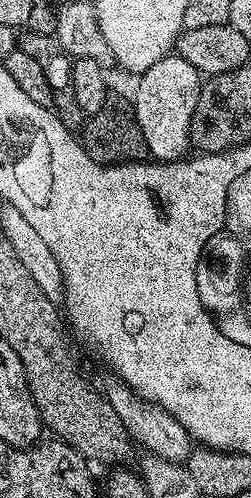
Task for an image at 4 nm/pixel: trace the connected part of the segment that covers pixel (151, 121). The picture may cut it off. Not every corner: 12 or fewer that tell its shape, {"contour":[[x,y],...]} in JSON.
{"contour":[[169,53],[143,71],[136,120],[156,161],[183,160],[202,86]]}

